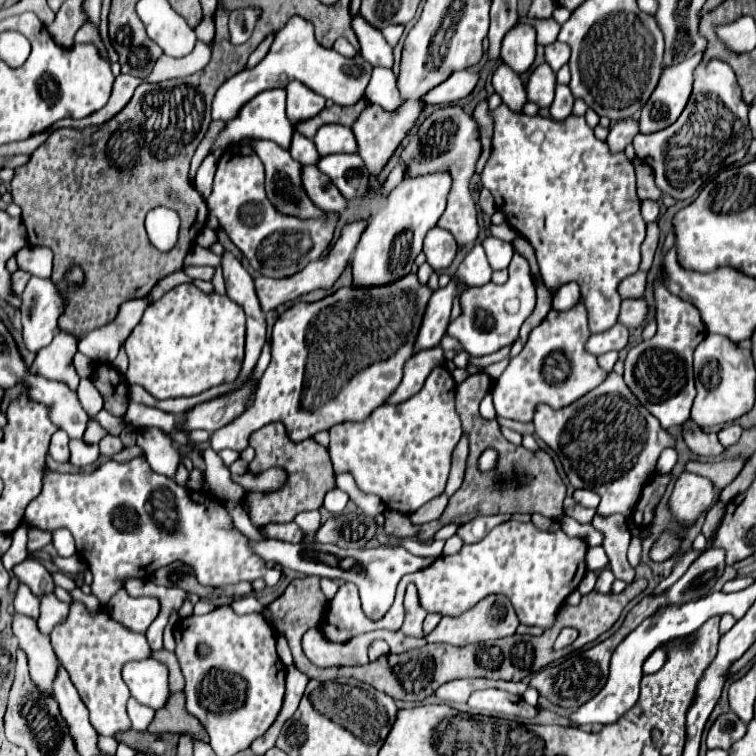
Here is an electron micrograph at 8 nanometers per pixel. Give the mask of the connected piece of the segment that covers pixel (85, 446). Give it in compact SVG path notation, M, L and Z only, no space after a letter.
M82 439L70 441L70 463L76 467L86 467L96 463L98 459L98 445L90 445Z

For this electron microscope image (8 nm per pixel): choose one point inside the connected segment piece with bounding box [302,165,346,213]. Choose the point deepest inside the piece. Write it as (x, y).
(319, 188)

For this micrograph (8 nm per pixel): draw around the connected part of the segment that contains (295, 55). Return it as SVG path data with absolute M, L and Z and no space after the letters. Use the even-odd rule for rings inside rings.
M294 15L288 19L288 23L274 33L274 41L270 45L270 51L266 53L264 61L260 61L252 69L244 69L226 80L214 95L212 101L212 119L214 121L228 121L236 117L240 105L250 101L262 91L286 87L290 81L300 81L306 87L310 87L314 93L332 99L336 105L354 105L358 99L364 97L364 89L370 81L372 65L364 61L364 57L344 57L336 53L334 49L322 47L314 39L314 25L312 21Z

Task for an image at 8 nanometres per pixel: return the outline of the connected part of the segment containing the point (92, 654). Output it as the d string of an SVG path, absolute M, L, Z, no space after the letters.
M72 601L68 617L56 625L50 633L52 649L58 655L64 669L70 673L74 687L78 689L84 705L90 711L90 723L100 735L114 737L118 731L128 731L130 721L126 715L126 701L130 691L122 681L122 665L132 659L150 657L150 645L142 633L132 633L124 629L118 621L108 617L106 607L98 611L86 609L84 603Z

